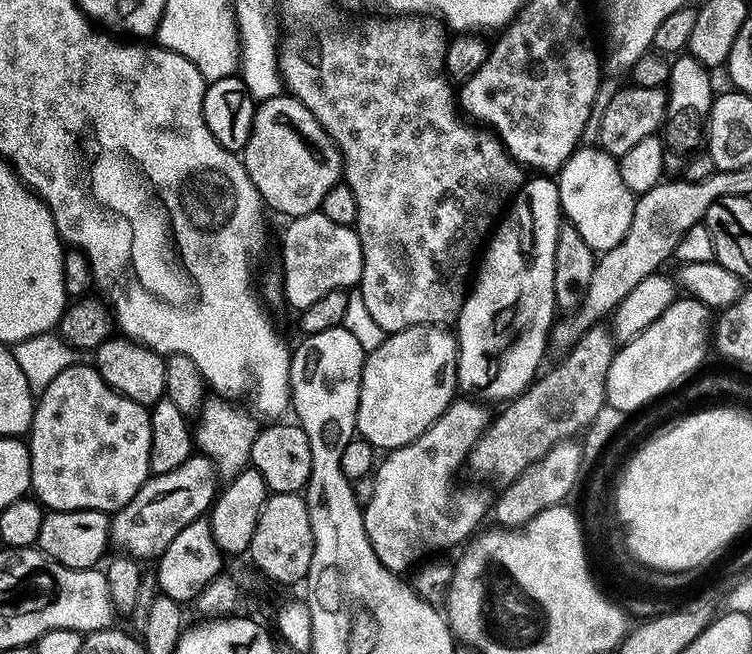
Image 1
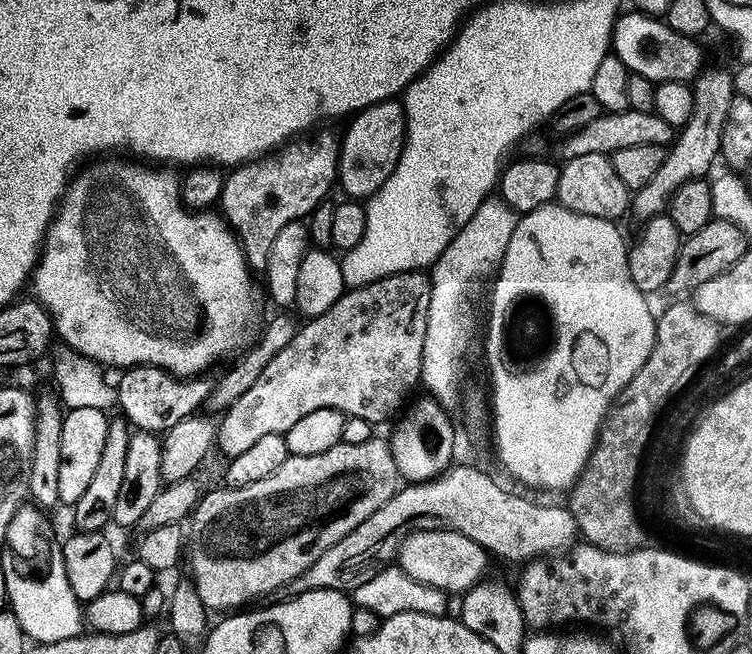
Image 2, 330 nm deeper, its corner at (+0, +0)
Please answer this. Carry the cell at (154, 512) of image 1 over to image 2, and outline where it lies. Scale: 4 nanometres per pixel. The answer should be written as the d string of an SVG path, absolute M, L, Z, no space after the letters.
M421 270L418 272L399 272L393 276L382 278L378 282L370 282L364 288L354 288L345 291L344 295L338 298L338 302L334 302L334 306L330 306L330 310L326 310L326 314L311 317L311 319L305 323L308 325L306 325L305 328L304 326L301 327L293 340L273 358L264 370L262 370L262 374L259 375L254 386L251 386L246 394L238 398L238 400L222 414L216 429L215 447L217 449L221 448L226 454L225 457L228 458L243 454L251 444L259 442L264 435L288 432L290 426L294 426L294 422L306 418L306 414L314 414L314 410L322 410L323 408L336 408L340 412L343 412L345 417L357 416L358 418L366 418L366 422L370 422L373 426L380 426L383 420L390 419L389 421L391 421L393 417L405 407L404 399L407 398L408 392L414 391L416 384L418 388L418 385L421 383L422 346L426 342L426 318L430 314L431 289L432 281L429 273Z

